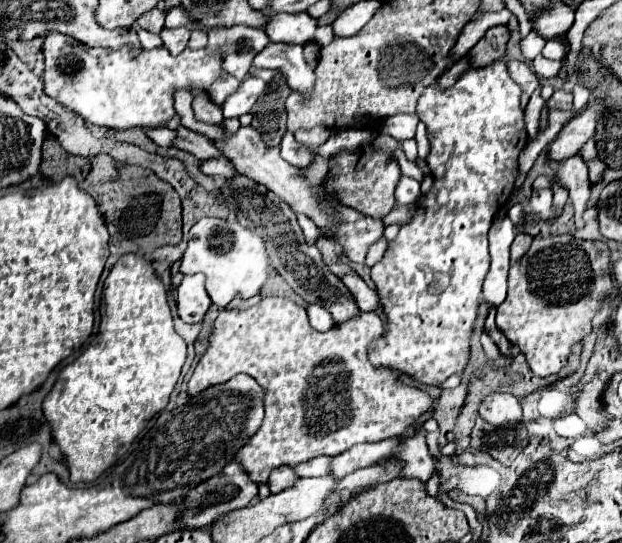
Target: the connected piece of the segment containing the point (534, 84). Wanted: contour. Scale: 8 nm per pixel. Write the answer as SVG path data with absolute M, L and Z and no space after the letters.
M510 60L506 64L508 64L511 78L522 88L521 107L525 111L532 93L539 86L539 78L528 65L526 67L526 64L521 61Z

